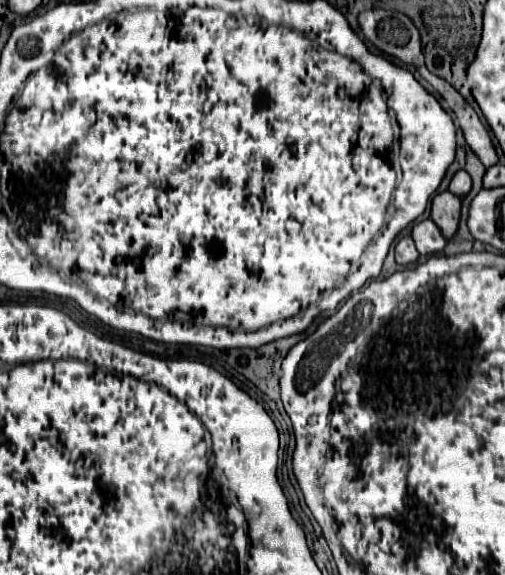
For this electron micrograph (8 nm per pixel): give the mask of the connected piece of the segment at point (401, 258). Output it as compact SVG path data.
M407 236L407 238L399 240L399 244L395 246L395 260L397 260L397 264L407 266L407 264L417 262L417 258L419 258L419 252L417 252L417 248L415 248L413 238Z

